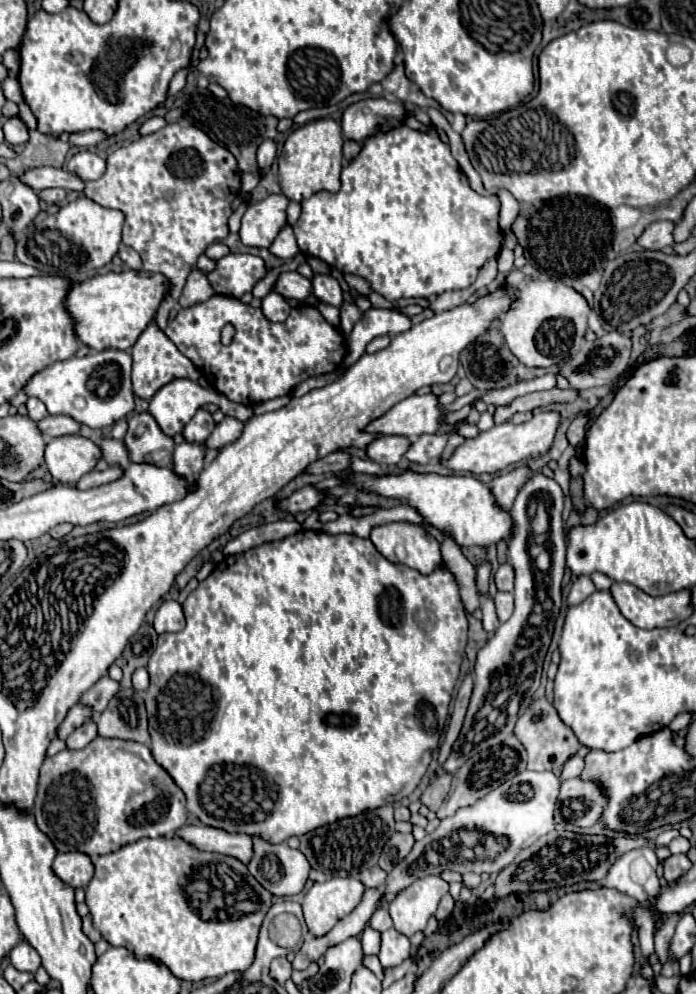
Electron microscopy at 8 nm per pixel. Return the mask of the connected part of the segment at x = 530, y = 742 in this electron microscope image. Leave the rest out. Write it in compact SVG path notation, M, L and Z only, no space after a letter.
M546 699L532 701L532 705L526 709L526 713L522 713L518 717L514 733L518 735L518 739L524 743L526 751L528 751L528 769L532 769L532 771L560 769L568 761L568 757L576 755L576 751L582 747L580 741L576 739L576 735L572 733L572 729L562 723L554 705L548 703Z

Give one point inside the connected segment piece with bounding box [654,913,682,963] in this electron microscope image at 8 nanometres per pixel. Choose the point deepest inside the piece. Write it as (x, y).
(664, 933)

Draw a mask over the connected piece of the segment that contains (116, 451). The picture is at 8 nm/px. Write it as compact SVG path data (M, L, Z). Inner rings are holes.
M106 437L100 449L102 449L102 459L98 461L96 469L106 469L110 463L116 463L116 465L120 465L120 467L124 467L124 469L130 465L122 441L114 441L114 439L108 439L108 437Z

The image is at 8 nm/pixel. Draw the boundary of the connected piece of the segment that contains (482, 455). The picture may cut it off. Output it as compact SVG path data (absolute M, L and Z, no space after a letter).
M540 411L522 425L514 425L510 421L502 425L494 425L488 431L482 431L476 439L466 439L452 455L452 459L442 461L442 465L454 471L470 471L474 475L482 473L498 473L504 471L524 459L536 459L550 451L554 443L554 435L560 427L560 413L558 411Z

